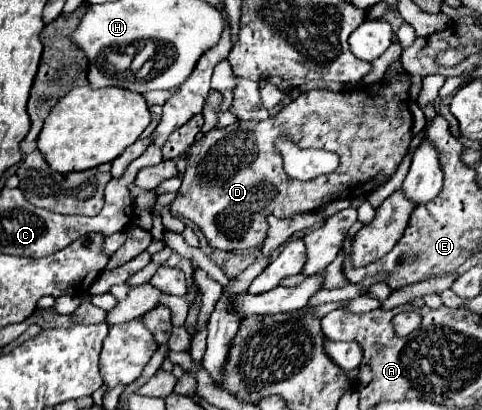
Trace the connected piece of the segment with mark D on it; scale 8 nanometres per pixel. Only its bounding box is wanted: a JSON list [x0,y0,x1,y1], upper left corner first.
[171,72,413,250]

